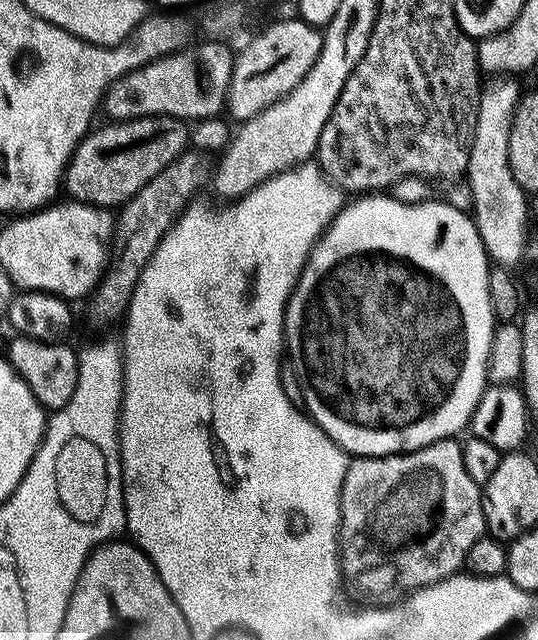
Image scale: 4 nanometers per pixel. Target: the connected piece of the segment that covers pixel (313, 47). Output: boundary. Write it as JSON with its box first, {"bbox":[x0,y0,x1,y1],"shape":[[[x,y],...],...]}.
{"bbox":[235,17,325,117],"shape":[[[286,17],[273,27],[268,27],[266,31],[260,32],[248,40],[249,48],[244,48],[240,70],[236,75],[236,94],[235,107],[242,111],[242,116],[248,117],[256,115],[259,111],[265,111],[271,105],[275,105],[291,89],[298,87],[307,76],[311,69],[319,61],[321,50],[325,44],[322,32],[298,21],[293,17]]]}

